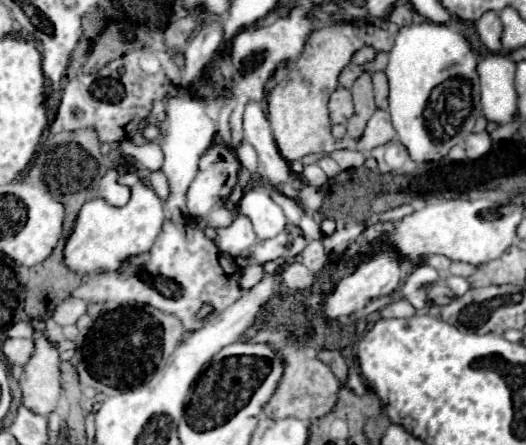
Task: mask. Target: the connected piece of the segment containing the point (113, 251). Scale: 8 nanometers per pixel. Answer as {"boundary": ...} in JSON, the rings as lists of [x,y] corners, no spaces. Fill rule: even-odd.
{"boundary":[[[124,173],[120,183],[132,187],[132,197],[124,207],[112,207],[102,199],[86,201],[78,213],[74,233],[64,247],[66,265],[82,275],[98,271],[114,271],[126,259],[148,251],[164,223],[164,205],[150,187],[144,187],[134,173]]]}

